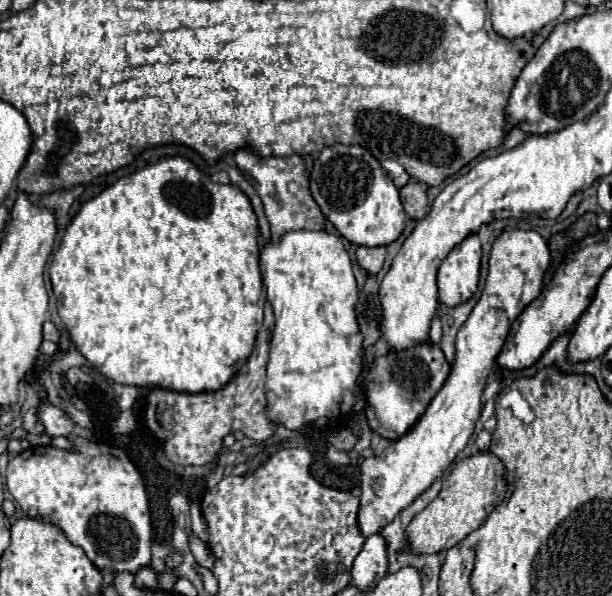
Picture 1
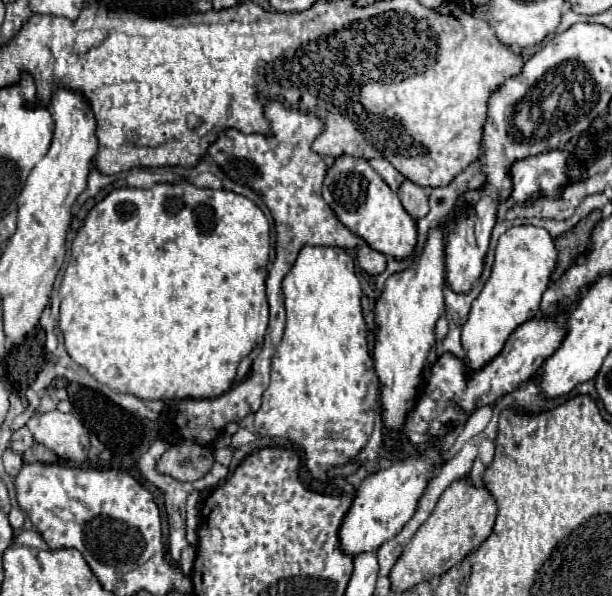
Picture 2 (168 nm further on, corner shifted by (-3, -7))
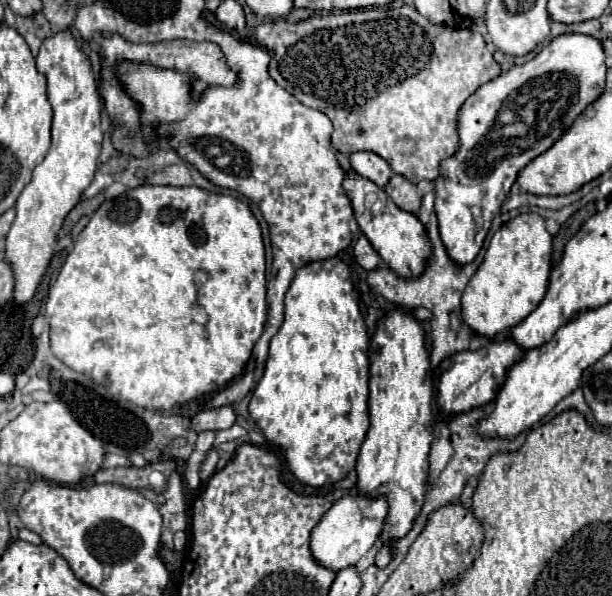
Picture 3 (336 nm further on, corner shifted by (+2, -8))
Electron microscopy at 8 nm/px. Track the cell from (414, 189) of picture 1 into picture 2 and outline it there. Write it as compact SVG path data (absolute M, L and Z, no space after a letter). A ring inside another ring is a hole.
M404 180L402 188L398 188L398 196L400 196L400 202L402 206L406 208L406 212L420 220L428 214L428 196L426 196L426 190L410 180Z

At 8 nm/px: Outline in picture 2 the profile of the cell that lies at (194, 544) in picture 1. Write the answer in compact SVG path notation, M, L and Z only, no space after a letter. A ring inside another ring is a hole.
M192 492L188 496L188 502L186 502L186 540L188 544L196 546L198 544L198 508L196 508L196 502L198 502L198 492Z

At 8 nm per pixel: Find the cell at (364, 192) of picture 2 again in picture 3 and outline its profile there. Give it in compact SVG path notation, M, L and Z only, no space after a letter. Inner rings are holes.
M355 171L349 173L343 187L351 197L351 205L359 227L371 241L373 249L389 265L389 269L399 277L419 277L425 271L425 261L429 261L431 257L431 245L429 245L429 235L425 233L425 227L421 225L417 215L399 209L379 185L359 177Z

